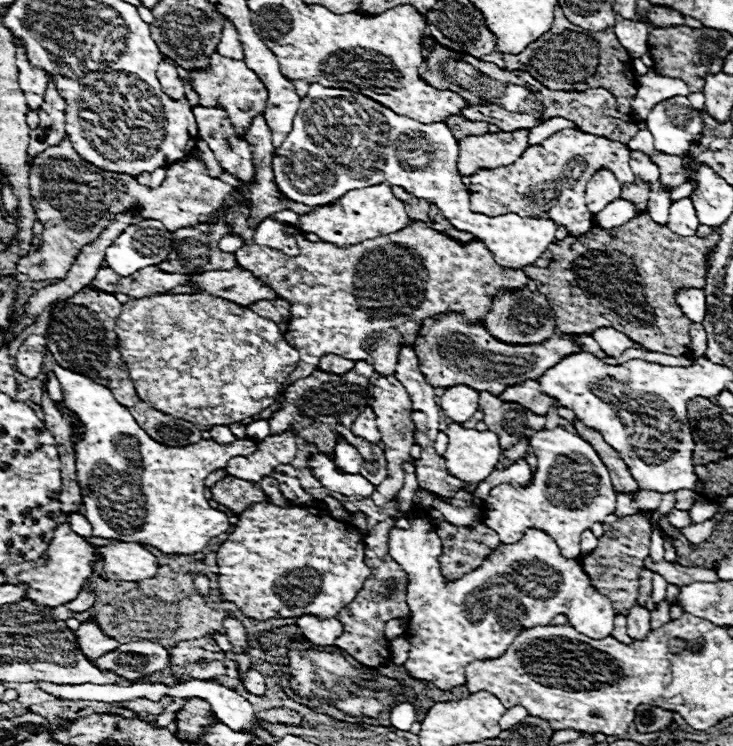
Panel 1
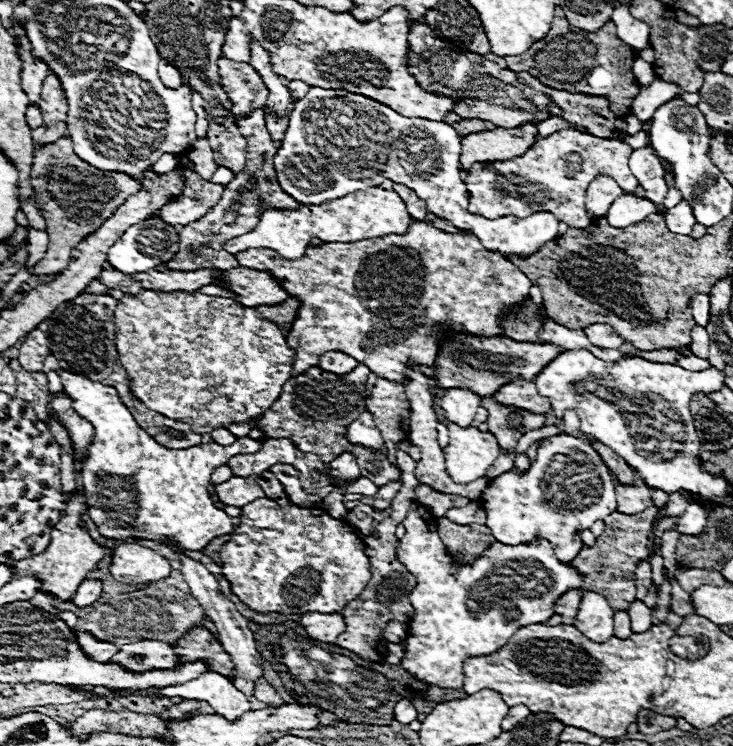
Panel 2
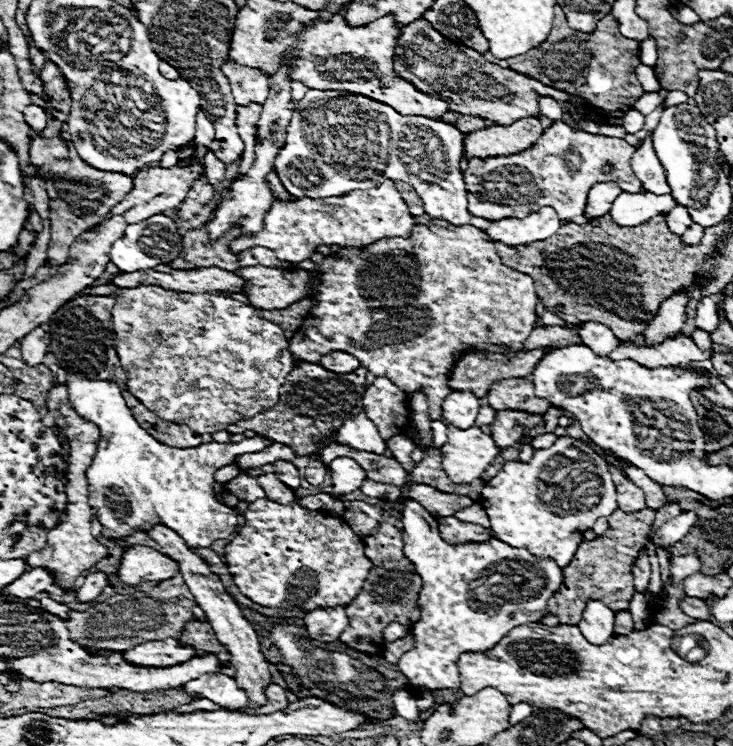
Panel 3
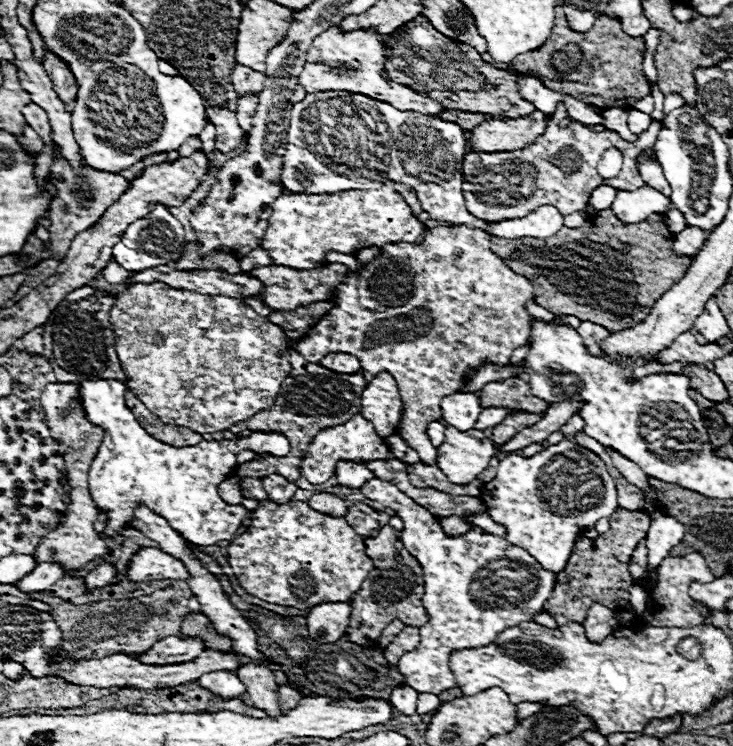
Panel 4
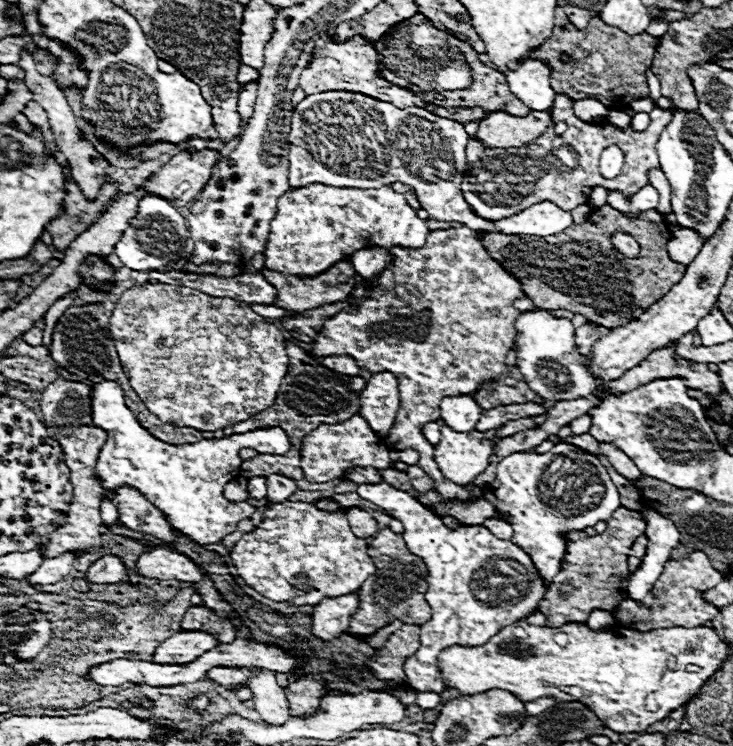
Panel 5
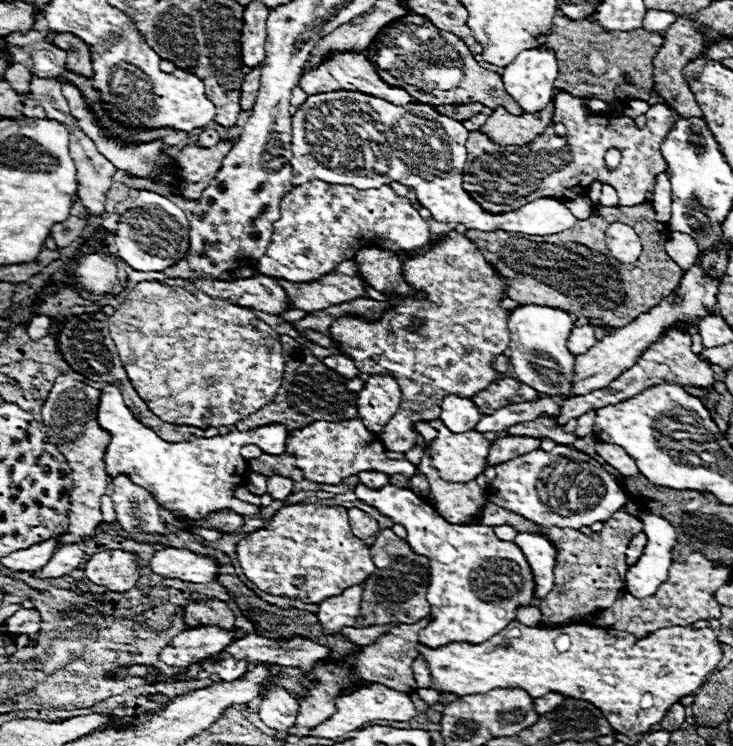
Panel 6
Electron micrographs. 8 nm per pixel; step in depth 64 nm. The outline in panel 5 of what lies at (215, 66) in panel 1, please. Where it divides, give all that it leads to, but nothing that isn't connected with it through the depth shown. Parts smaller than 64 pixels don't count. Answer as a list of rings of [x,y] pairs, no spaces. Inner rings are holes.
[[[240,66],[240,72],[238,72],[238,82],[240,84],[248,84],[248,82],[252,82],[252,80],[256,80],[258,82],[258,78],[260,78],[260,74],[258,74],[258,70],[252,70],[250,66]]]

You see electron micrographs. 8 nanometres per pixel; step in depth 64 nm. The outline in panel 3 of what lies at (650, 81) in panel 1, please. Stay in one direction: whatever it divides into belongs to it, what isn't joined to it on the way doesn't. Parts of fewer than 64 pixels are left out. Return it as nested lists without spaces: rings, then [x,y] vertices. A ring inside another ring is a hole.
[[[660,90],[660,94],[656,94],[656,92],[644,92],[638,100],[636,100],[636,104],[634,104],[634,110],[638,110],[638,112],[642,112],[644,116],[648,116],[664,98],[666,98],[666,90]]]

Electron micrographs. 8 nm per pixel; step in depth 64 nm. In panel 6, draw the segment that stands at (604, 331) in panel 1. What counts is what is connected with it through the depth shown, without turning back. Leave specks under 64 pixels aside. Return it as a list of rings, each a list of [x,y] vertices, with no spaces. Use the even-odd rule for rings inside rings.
[[[574,326],[572,328],[572,334],[568,336],[568,350],[572,354],[586,354],[592,346],[596,344],[596,338],[594,338],[594,328],[592,326]]]

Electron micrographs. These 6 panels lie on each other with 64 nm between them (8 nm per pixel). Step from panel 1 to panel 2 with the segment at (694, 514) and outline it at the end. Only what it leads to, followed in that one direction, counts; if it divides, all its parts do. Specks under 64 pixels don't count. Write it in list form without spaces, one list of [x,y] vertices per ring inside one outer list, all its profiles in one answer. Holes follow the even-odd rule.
[[[690,504],[682,516],[678,516],[678,526],[674,528],[680,534],[698,534],[706,524],[706,514],[700,504]]]

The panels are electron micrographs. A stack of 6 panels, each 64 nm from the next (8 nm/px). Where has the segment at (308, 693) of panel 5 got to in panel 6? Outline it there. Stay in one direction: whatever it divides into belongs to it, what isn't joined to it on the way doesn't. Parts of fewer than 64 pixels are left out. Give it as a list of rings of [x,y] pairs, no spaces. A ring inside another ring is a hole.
[[[432,616],[424,618],[424,622],[416,622],[412,626],[404,626],[404,624],[398,624],[396,628],[392,628],[388,634],[380,636],[374,644],[368,644],[364,646],[358,654],[354,656],[348,656],[346,660],[340,660],[336,664],[322,664],[322,666],[316,666],[310,674],[308,674],[308,680],[312,678],[318,678],[320,684],[316,684],[312,690],[310,690],[310,696],[306,700],[298,700],[300,702],[300,714],[298,714],[298,724],[300,726],[306,726],[306,728],[314,728],[318,726],[320,722],[324,722],[326,718],[330,718],[334,712],[336,712],[336,704],[334,704],[334,698],[336,696],[342,696],[342,692],[350,692],[350,686],[358,686],[358,682],[368,682],[368,684],[374,684],[374,682],[380,682],[380,684],[386,684],[394,690],[400,690],[400,692],[406,692],[406,694],[412,694],[418,690],[416,682],[414,682],[414,676],[412,676],[412,660],[410,656],[416,656],[416,644],[418,644],[418,634],[424,626],[428,626],[432,622]]]

